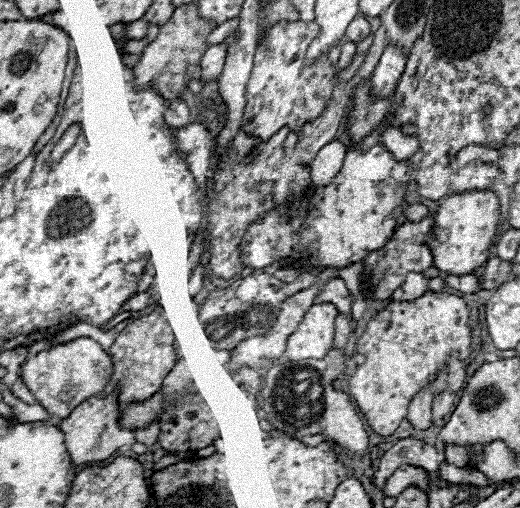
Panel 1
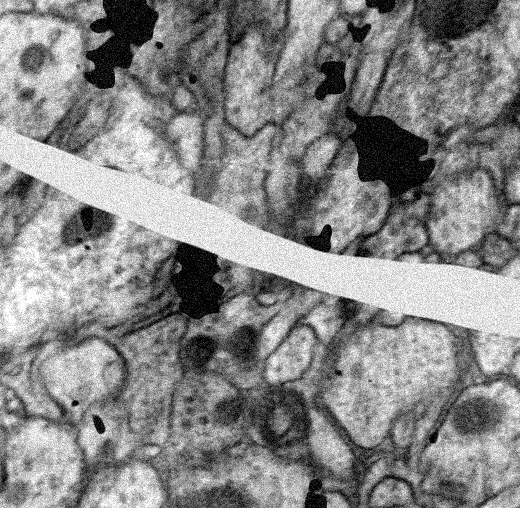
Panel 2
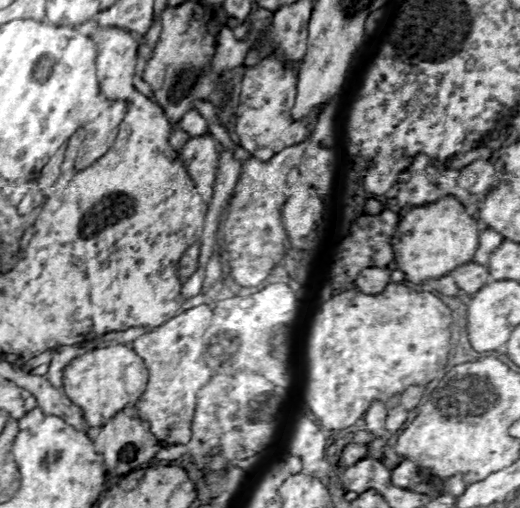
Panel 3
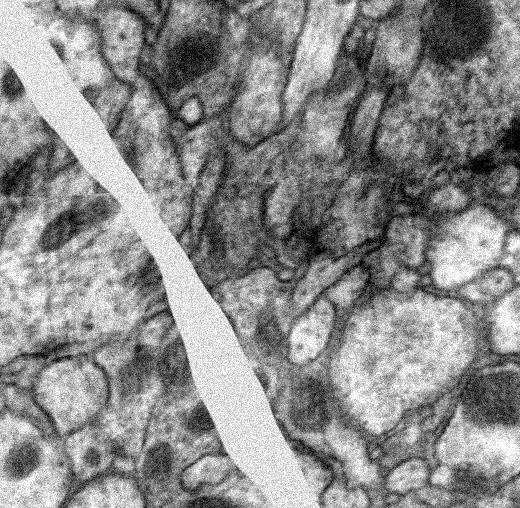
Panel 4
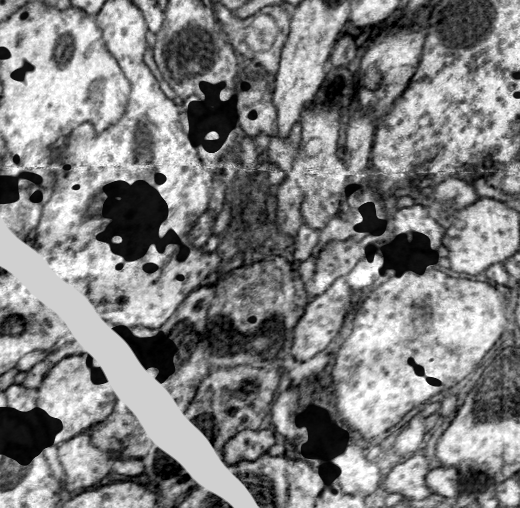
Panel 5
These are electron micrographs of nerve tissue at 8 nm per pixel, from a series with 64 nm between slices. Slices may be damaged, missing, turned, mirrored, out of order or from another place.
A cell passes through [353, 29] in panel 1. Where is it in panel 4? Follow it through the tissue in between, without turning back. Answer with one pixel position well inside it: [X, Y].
[354, 45]

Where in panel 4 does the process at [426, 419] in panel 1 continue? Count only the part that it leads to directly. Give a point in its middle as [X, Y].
[411, 437]

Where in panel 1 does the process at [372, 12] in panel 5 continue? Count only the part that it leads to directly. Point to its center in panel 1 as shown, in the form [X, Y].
[372, 4]

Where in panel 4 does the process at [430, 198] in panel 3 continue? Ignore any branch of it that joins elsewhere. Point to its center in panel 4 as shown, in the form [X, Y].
[450, 200]

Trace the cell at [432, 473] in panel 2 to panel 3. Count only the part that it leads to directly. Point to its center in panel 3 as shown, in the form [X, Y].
[407, 475]

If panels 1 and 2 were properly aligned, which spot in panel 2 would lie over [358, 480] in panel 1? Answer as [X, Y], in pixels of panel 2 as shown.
[341, 492]

